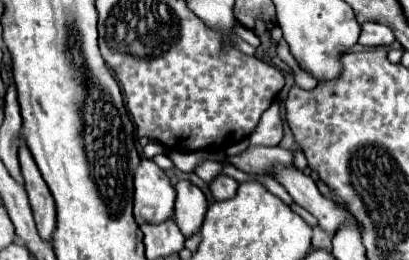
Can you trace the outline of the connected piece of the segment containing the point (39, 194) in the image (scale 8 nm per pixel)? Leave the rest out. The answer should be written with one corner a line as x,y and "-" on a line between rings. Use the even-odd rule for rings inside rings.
25,143
19,149
19,161
21,161
23,179
25,179
25,191
29,195
33,217
37,221
37,231
41,233
41,237
45,237
45,241
51,243
53,229
57,225
57,213
55,213
53,195
51,195
49,187
45,185
45,181
43,181
39,169
37,169
29,149
25,147

